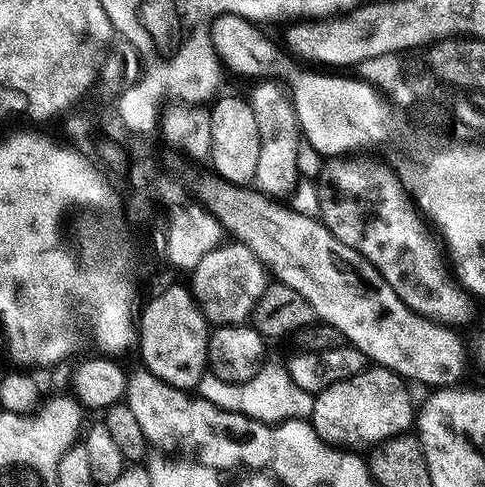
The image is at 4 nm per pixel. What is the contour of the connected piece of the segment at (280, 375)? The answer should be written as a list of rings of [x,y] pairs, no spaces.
[[[264,364],[245,383],[225,383],[216,377],[205,375],[197,386],[198,396],[204,401],[213,403],[219,409],[228,409],[231,413],[240,413],[251,418],[252,421],[264,423],[282,423],[284,421],[298,421],[310,418],[315,402],[312,394],[305,392],[287,374],[282,364]]]

